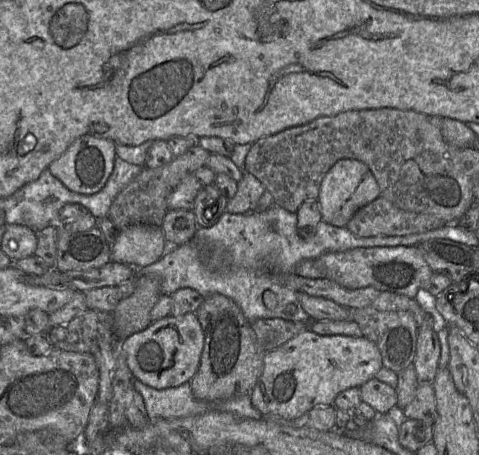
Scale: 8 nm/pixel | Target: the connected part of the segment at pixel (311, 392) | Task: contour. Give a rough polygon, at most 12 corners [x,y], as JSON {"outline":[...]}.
{"outline":[[309,328],[266,353],[263,416],[332,406],[382,367],[364,336]]}

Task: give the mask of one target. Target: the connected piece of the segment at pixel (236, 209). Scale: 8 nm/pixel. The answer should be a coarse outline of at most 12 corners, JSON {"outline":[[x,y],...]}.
{"outline":[[244,172],[237,193],[227,201],[232,214],[255,211],[265,186]]}

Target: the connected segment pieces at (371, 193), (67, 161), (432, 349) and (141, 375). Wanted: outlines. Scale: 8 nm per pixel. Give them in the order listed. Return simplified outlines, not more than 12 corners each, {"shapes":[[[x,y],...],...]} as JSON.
{"shapes":[[[337,161],[318,196],[322,219],[346,227],[380,196],[369,167]],[[84,135],[48,166],[69,190],[91,195],[113,171],[115,143]],[[433,307],[418,329],[413,366],[419,384],[439,370],[438,332],[447,322]],[[195,312],[166,316],[121,342],[135,379],[190,382],[204,333]]]}

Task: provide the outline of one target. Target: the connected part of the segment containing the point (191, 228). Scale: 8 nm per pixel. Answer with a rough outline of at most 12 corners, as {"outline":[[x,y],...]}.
{"outline":[[169,209],[161,225],[169,248],[190,242],[192,210]]}

